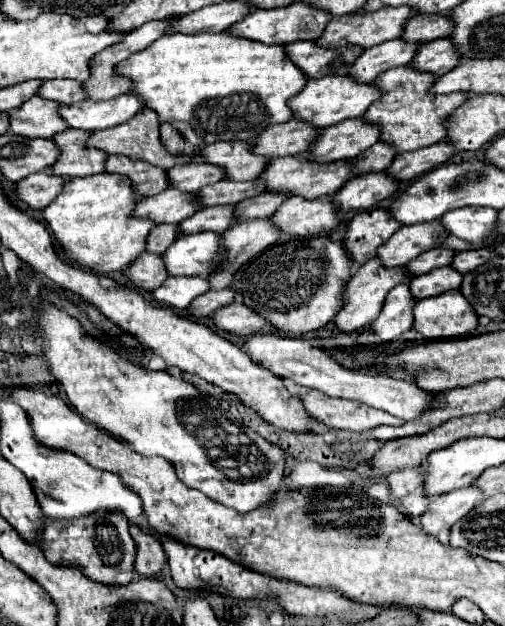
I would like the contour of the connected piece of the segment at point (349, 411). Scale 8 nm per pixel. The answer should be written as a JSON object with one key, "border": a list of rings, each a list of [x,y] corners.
{"border":[[[310,388],[300,396],[300,400],[312,418],[318,418],[318,422],[324,422],[328,428],[336,430],[350,430],[360,434],[364,430],[372,430],[382,424],[392,426],[404,422],[400,418],[394,418],[392,414],[370,408],[362,402],[332,398]]]}

